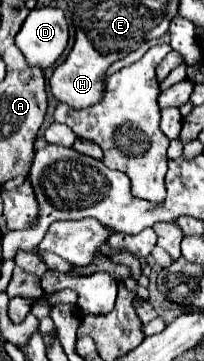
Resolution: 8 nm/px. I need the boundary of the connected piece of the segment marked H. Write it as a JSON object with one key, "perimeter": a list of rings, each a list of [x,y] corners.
{"perimeter":[[[75,26],[75,28],[77,28],[75,46],[73,46],[71,54],[67,56],[67,60],[55,68],[55,72],[51,76],[51,92],[53,92],[55,100],[65,102],[75,110],[81,110],[81,108],[93,106],[95,102],[101,100],[101,96],[105,92],[103,74],[115,60],[121,60],[121,50],[113,50],[113,54],[101,54],[101,50],[97,50],[97,46],[93,46],[93,42],[89,42],[89,38],[85,38],[85,30],[81,30],[81,26]]]}

